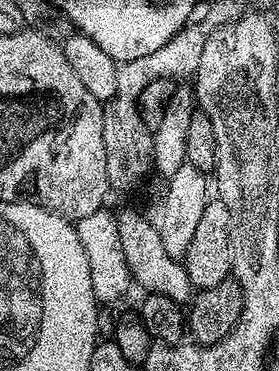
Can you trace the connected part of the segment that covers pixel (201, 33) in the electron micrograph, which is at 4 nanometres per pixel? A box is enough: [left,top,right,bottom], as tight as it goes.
[103,22,208,192]

